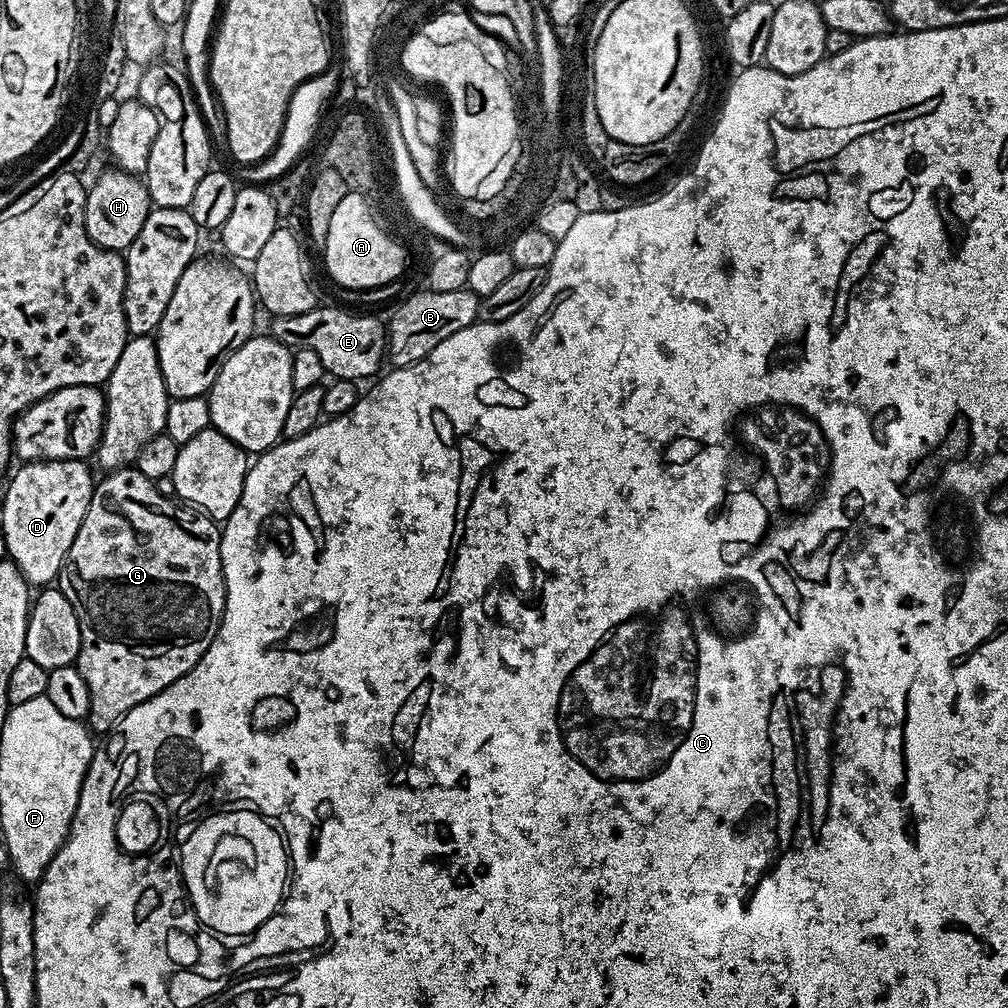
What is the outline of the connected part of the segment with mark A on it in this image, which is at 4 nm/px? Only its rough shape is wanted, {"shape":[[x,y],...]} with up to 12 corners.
{"shape":[[346,193],[322,255],[344,288],[404,272],[404,248],[370,200]]}

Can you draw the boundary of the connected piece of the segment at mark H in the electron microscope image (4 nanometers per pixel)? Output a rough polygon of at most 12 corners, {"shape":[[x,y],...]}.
{"shape":[[109,167],[87,189],[86,234],[123,253],[150,211],[147,183]]}

